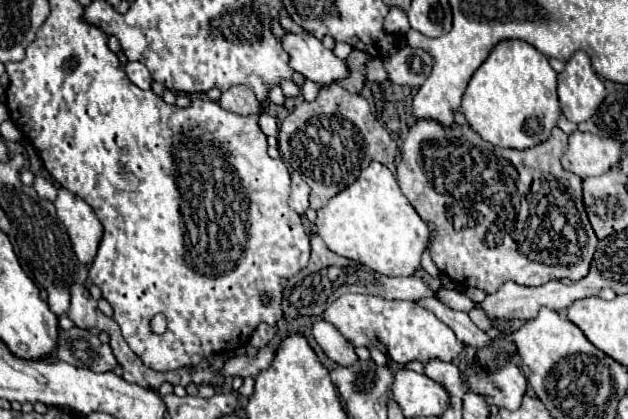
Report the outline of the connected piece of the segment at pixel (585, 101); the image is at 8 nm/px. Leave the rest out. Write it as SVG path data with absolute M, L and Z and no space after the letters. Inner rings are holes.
M585 52L573 54L565 70L559 74L561 112L575 124L585 122L597 112L605 96L607 90L593 72L589 56Z

